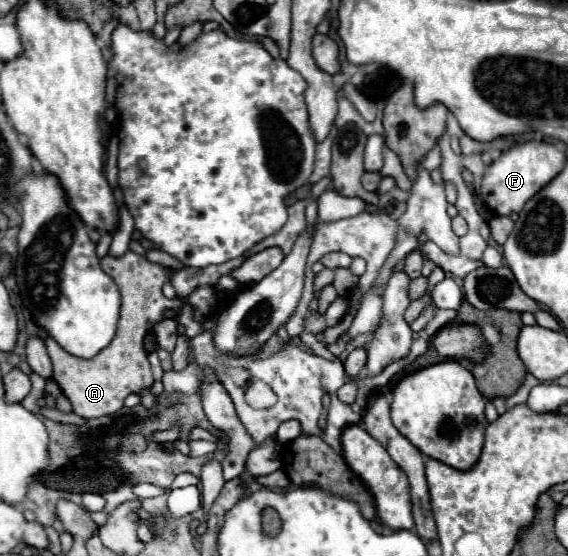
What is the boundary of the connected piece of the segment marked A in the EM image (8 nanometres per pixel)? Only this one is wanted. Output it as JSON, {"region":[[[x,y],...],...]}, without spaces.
{"region":[[[128,250],[120,258],[108,254],[100,260],[100,264],[102,270],[116,282],[122,294],[122,314],[114,340],[94,358],[84,360],[68,354],[56,340],[46,336],[46,346],[52,360],[52,378],[70,400],[74,414],[82,418],[114,414],[124,406],[124,398],[128,394],[140,392],[154,382],[148,354],[144,350],[144,336],[150,326],[158,324],[164,318],[174,318],[182,310],[182,300],[178,296],[170,300],[162,294],[162,284],[168,280],[168,272],[160,264],[152,264],[132,250]]]}

